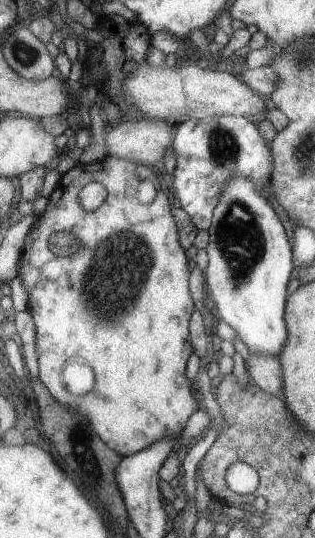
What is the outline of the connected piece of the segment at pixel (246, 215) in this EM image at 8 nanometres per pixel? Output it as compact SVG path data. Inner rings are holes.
M236 175L220 191L217 206L213 208L211 225L207 228L205 250L208 262L203 282L204 289L208 293L207 304L216 305L217 314L236 331L237 338L245 344L248 353L277 356L288 335L284 302L286 302L286 282L291 278L293 260L290 260L290 242L286 238L282 222L278 220L268 200L256 188L257 186L248 177Z

